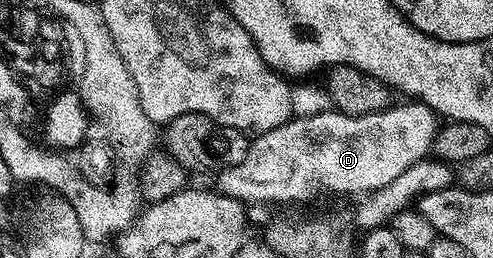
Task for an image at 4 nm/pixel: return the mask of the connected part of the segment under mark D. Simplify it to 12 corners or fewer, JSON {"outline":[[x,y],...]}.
{"outline":[[422,103],[292,116],[218,192],[250,201],[373,193],[432,152]]}

